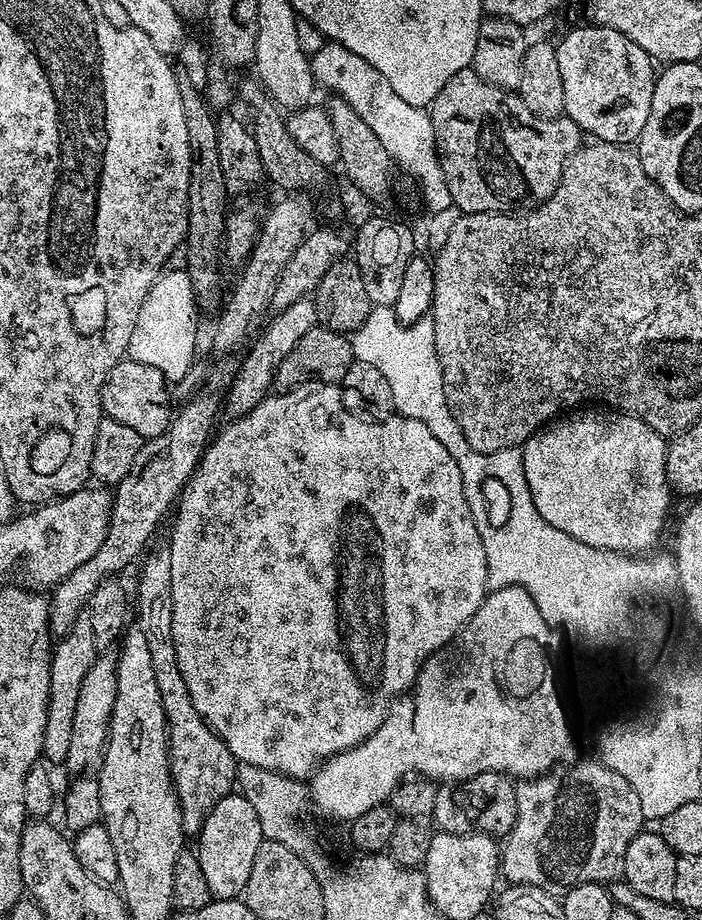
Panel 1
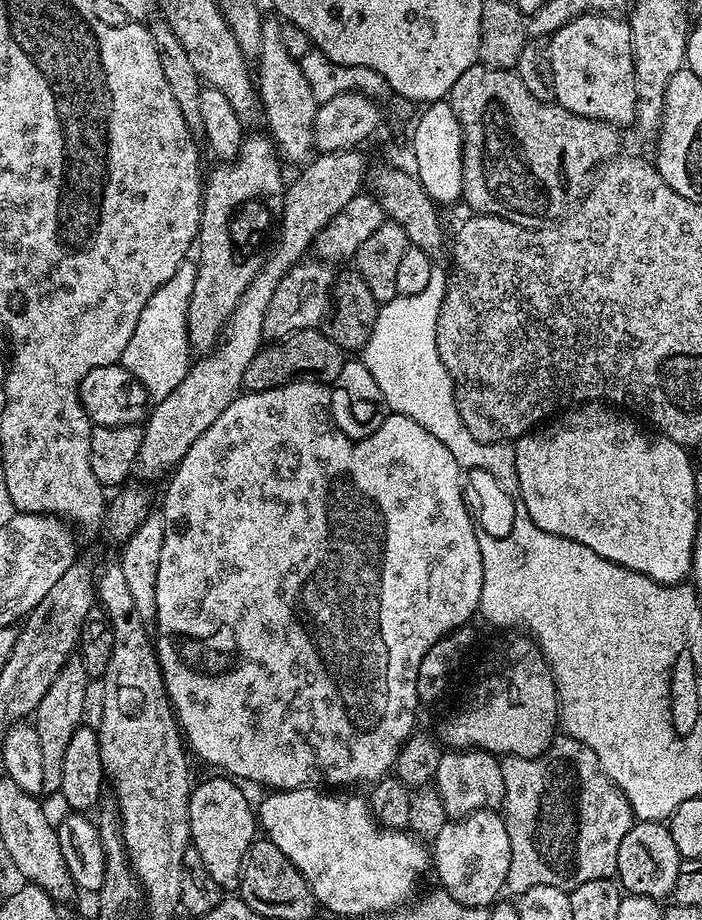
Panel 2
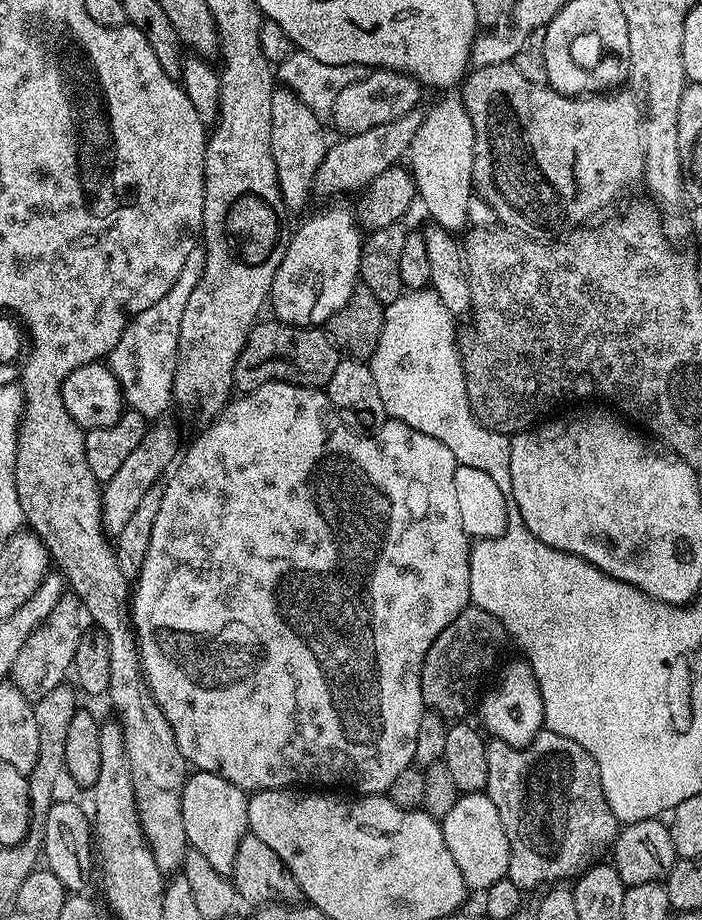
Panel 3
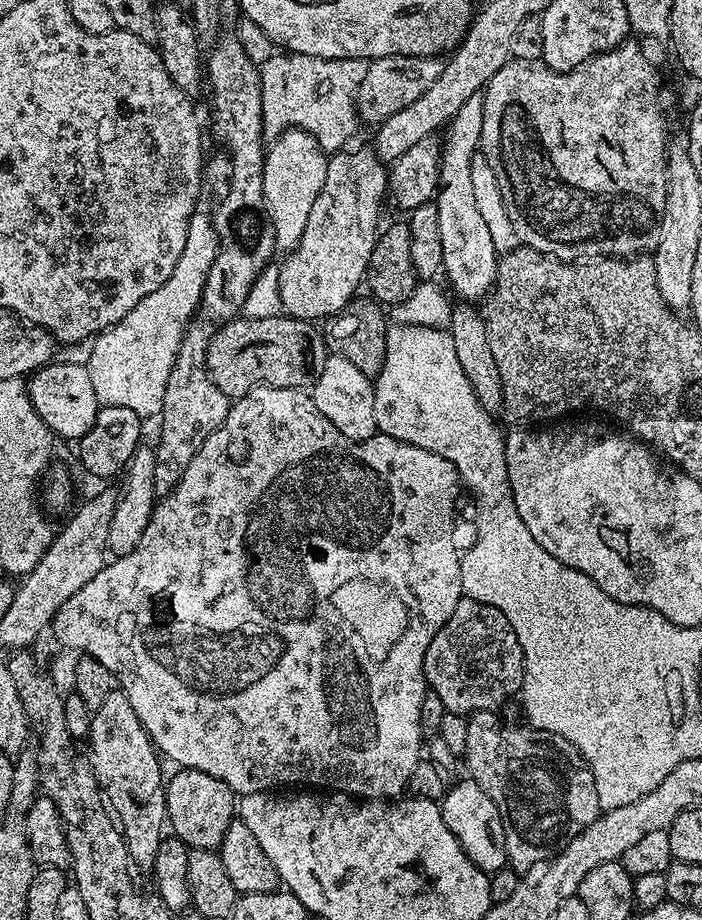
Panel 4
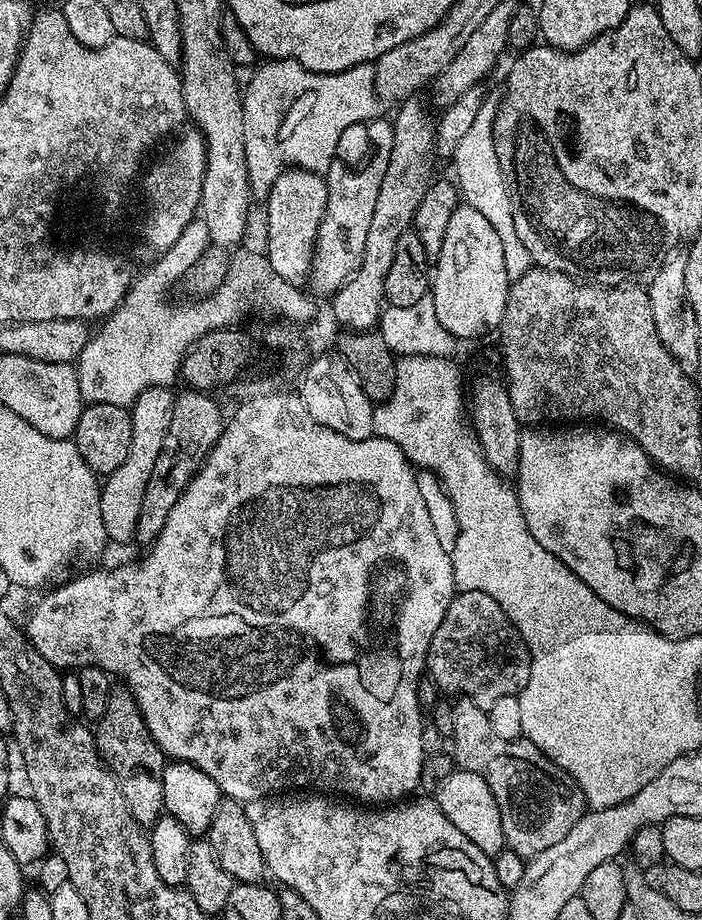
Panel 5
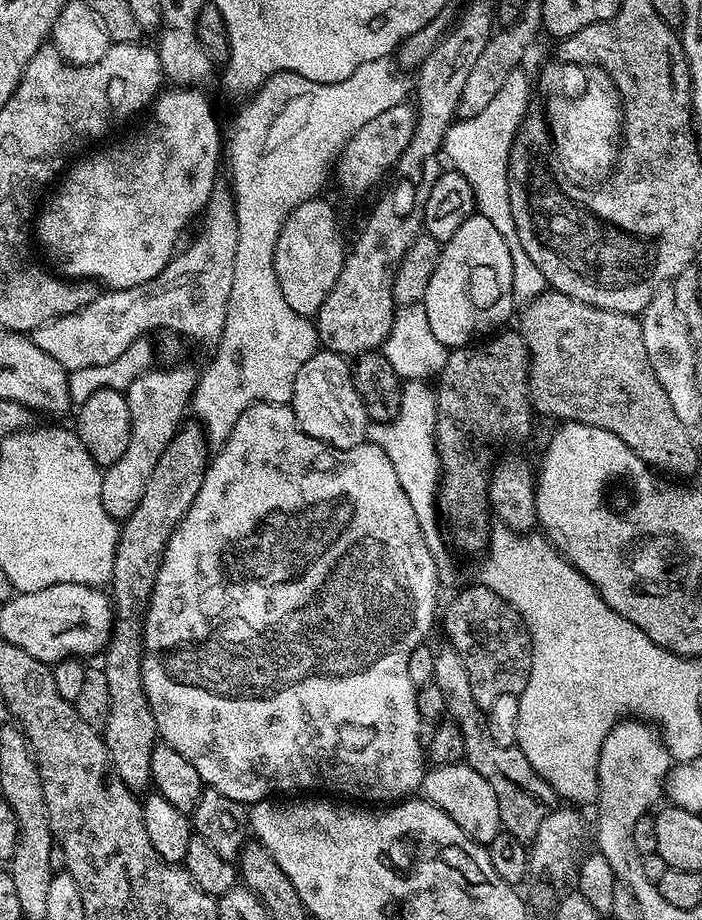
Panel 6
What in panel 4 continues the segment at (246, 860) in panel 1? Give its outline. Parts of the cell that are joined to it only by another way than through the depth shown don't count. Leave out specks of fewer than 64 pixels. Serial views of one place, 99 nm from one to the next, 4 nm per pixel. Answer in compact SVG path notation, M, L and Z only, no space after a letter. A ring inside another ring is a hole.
M180 768L167 777L164 801L168 807L167 823L171 835L177 836L189 849L217 851L238 812L237 793L226 786L226 782L193 768Z

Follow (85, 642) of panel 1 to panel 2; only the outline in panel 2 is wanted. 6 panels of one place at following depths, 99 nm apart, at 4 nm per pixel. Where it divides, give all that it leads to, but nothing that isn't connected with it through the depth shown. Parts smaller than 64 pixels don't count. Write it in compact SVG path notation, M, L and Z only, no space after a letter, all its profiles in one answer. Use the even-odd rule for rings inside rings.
M70 658L58 670L58 678L50 690L46 690L42 702L38 702L34 713L34 727L38 734L38 746L42 746L42 786L44 792L59 793L62 786L62 760L66 758L66 746L70 746L76 728L85 723L84 707L88 704L90 677L86 666L78 658Z

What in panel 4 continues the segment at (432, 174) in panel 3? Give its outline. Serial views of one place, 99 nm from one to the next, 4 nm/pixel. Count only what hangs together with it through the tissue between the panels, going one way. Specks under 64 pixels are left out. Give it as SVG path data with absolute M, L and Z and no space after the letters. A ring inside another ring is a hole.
M483 95L469 98L454 114L452 121L447 124L442 136L442 150L440 154L439 187L436 190L434 203L438 210L438 231L442 233L442 258L444 259L443 275L448 275L454 291L460 295L464 302L476 302L476 299L487 297L492 291L492 285L496 282L496 265L498 253L494 250L494 241L490 239L490 230L486 227L486 221L478 211L478 205L474 198L474 185L470 179L470 166L472 160L478 155L480 139L482 138L482 102Z

